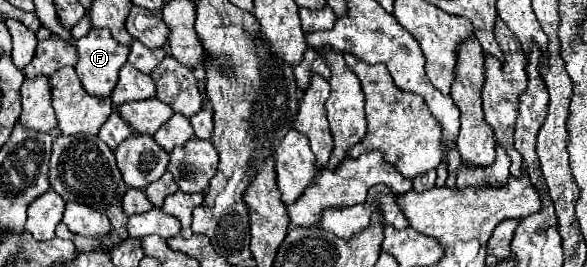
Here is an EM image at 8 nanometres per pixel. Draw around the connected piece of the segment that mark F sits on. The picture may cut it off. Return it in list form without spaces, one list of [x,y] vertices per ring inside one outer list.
[[[93,28],[87,36],[77,40],[79,72],[83,88],[91,96],[109,96],[117,84],[121,66],[127,62],[129,46],[117,44],[107,28]]]

